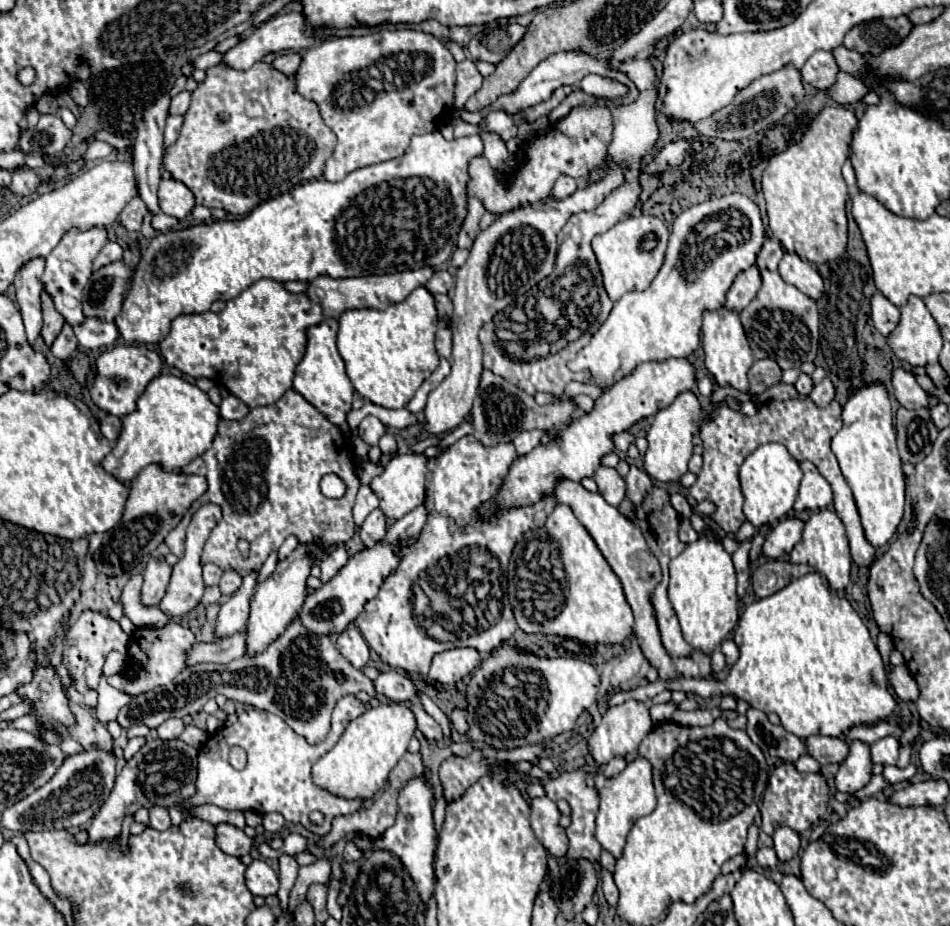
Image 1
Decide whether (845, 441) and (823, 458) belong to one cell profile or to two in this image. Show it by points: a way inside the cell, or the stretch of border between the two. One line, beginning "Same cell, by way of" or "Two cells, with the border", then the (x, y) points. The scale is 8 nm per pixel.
Two cells, with the border (842, 407), (843, 427), (832, 439), (831, 450), (837, 457), (847, 484), (851, 487), (863, 528)

